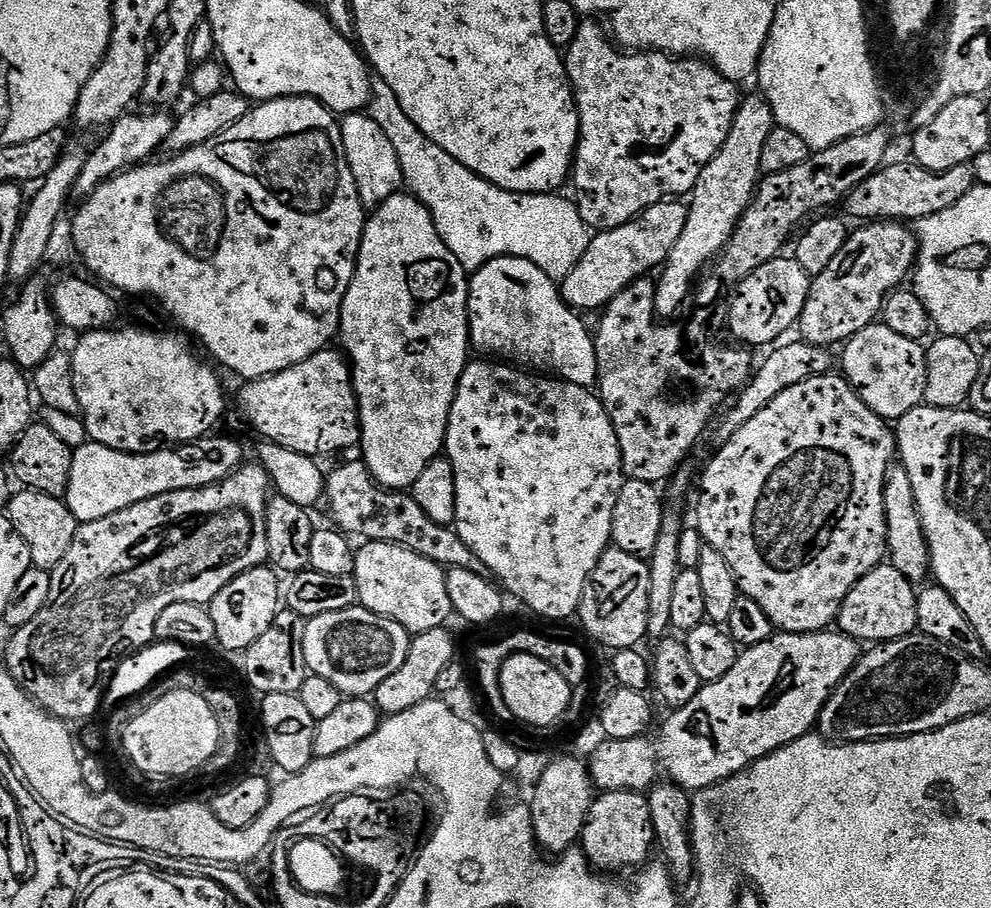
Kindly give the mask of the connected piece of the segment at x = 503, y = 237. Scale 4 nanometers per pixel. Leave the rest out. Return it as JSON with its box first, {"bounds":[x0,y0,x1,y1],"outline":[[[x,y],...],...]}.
{"bounds":[366,79,590,282],"outline":[[[373,79],[372,99],[368,102],[366,112],[374,118],[374,122],[378,122],[378,126],[382,126],[382,134],[390,138],[394,154],[398,154],[398,162],[402,166],[407,191],[426,206],[442,242],[446,242],[446,246],[456,255],[458,262],[462,262],[464,269],[475,270],[492,260],[515,258],[538,266],[551,280],[560,282],[570,274],[570,270],[574,270],[582,254],[586,254],[590,229],[569,197],[568,201],[566,197],[560,196],[564,194],[507,192],[474,174],[469,168],[462,166],[462,162],[450,158],[450,154],[446,154],[442,146],[430,142],[430,138],[426,138],[426,134],[422,134],[422,130],[418,130],[418,126],[414,126],[410,118],[406,118],[406,110],[402,110],[398,94],[390,90],[385,80]]]}

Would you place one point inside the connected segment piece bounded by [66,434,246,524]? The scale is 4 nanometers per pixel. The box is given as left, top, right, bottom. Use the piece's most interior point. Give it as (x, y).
(102, 480)

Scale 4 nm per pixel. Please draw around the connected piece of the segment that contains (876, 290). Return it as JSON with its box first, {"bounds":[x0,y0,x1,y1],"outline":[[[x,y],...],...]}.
{"bounds":[799,222,918,348],"outline":[[[868,222],[849,235],[846,246],[838,250],[834,262],[822,270],[822,274],[811,281],[808,301],[800,315],[799,335],[807,344],[817,344],[823,348],[843,345],[870,325],[881,315],[884,297],[896,291],[905,283],[904,279],[913,275],[916,266],[918,241],[911,227],[900,222]]]}

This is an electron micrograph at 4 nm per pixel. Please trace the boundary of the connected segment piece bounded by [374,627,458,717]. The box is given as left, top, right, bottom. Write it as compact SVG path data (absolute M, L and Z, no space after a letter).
M447 627L417 632L411 637L406 654L406 662L386 678L376 687L374 693L374 703L376 708L385 717L397 716L406 710L414 710L422 702L433 699L436 692L438 677L442 675L442 670L450 666L452 660L457 659L456 640L448 633Z

